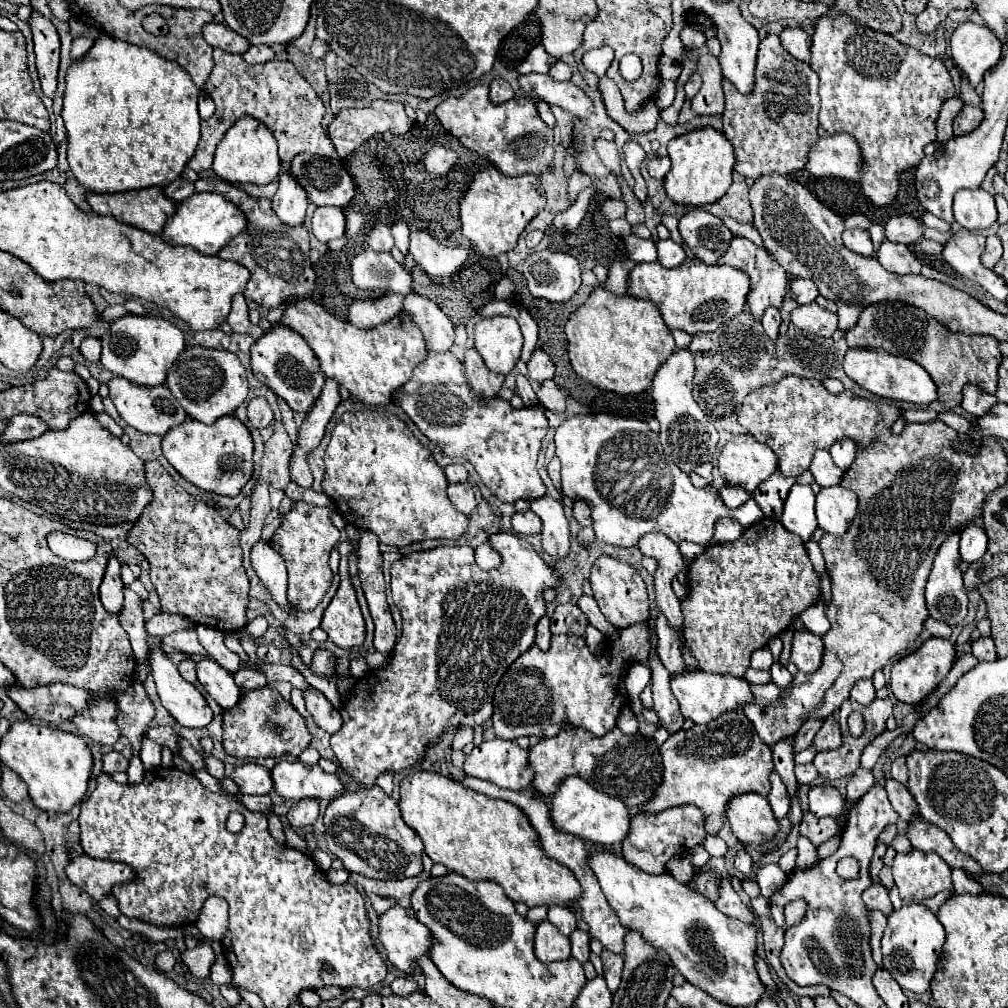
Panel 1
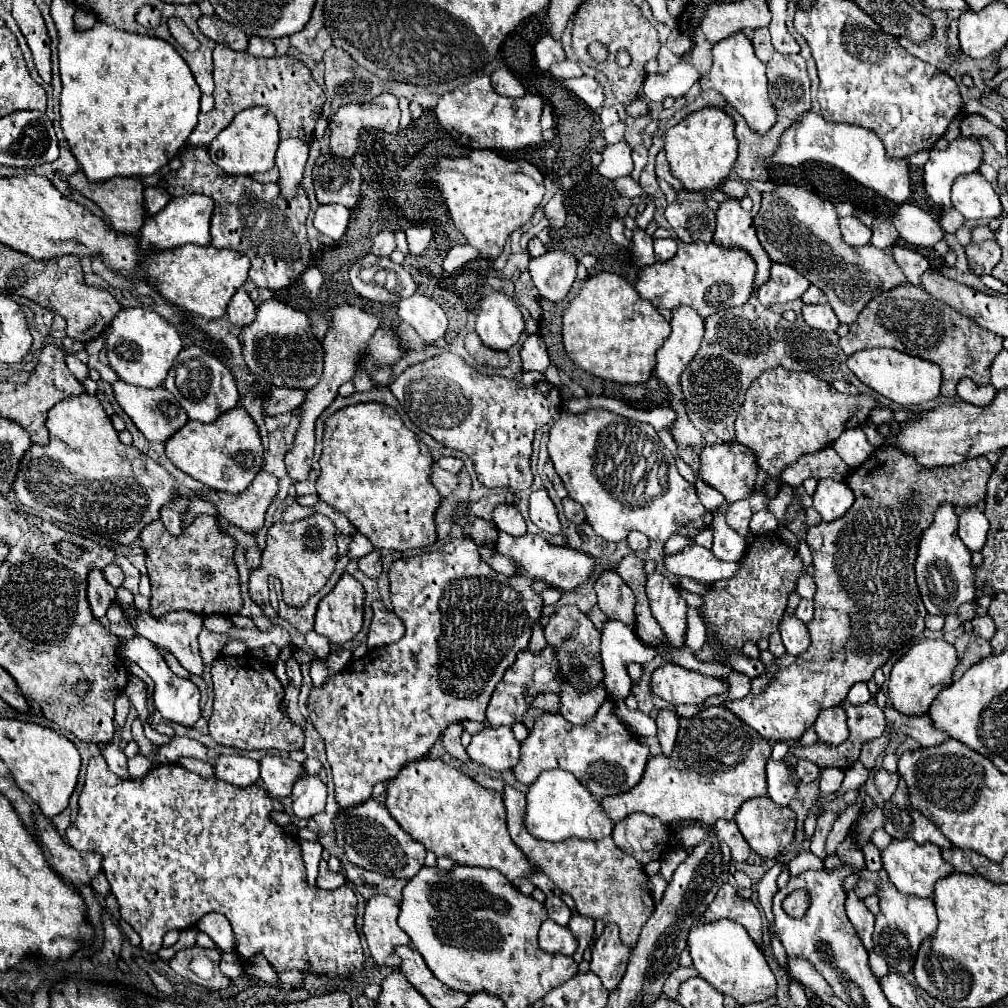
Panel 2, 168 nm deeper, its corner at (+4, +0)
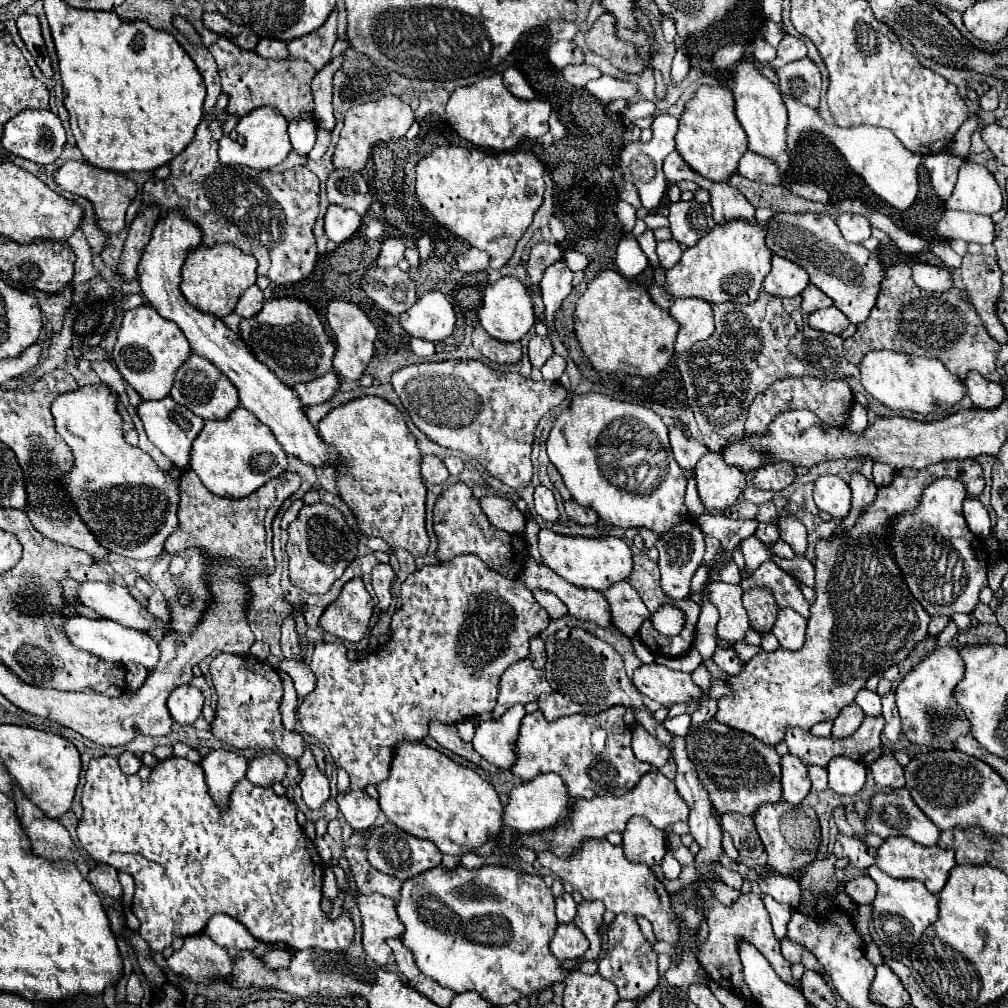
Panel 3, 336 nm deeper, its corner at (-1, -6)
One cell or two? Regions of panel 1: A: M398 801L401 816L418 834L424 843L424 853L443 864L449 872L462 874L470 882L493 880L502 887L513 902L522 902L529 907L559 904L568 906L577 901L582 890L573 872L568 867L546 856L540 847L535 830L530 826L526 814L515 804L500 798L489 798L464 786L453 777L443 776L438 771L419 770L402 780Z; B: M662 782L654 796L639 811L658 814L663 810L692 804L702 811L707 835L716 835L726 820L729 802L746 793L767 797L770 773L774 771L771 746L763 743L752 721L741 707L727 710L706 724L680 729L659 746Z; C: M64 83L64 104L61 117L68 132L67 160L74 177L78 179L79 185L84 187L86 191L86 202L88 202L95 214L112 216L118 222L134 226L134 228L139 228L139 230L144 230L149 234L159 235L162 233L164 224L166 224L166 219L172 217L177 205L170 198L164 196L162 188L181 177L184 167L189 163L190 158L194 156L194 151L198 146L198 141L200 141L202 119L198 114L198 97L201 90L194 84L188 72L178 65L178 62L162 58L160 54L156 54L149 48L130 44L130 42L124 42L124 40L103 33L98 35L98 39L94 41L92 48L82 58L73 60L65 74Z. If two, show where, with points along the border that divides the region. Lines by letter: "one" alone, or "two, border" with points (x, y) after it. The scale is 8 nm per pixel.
A: one
B: one
C: two, border (161, 188), (154, 185), (128, 191), (103, 193), (97, 193), (92, 190), (86, 191)

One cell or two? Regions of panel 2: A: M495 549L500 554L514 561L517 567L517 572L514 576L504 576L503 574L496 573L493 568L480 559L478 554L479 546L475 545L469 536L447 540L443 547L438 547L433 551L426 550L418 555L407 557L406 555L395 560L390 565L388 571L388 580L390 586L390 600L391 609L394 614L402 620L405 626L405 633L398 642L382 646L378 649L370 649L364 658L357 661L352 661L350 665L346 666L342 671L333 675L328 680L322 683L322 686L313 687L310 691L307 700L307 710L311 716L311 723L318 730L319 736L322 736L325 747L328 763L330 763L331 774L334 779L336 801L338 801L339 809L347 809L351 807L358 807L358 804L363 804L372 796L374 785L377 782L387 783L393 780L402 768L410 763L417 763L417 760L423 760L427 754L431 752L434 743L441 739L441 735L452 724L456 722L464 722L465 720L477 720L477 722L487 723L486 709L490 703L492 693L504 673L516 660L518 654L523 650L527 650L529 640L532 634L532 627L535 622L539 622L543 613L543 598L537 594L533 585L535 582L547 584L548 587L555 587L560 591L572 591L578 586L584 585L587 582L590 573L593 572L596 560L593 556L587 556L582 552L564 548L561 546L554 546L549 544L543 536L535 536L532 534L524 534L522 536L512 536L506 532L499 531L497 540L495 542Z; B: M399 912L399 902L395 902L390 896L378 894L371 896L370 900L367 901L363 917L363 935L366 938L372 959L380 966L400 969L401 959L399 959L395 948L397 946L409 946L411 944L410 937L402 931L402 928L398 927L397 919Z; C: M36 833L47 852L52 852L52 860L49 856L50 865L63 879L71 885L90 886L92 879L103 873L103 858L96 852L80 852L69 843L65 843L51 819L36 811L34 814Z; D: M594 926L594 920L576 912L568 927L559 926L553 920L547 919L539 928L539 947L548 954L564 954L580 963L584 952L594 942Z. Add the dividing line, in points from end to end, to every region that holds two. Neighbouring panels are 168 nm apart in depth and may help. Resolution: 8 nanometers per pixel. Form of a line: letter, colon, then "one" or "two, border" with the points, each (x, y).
A: one
B: one
C: one
D: two, border (568, 927), (568, 930), (577, 942), (572, 956)

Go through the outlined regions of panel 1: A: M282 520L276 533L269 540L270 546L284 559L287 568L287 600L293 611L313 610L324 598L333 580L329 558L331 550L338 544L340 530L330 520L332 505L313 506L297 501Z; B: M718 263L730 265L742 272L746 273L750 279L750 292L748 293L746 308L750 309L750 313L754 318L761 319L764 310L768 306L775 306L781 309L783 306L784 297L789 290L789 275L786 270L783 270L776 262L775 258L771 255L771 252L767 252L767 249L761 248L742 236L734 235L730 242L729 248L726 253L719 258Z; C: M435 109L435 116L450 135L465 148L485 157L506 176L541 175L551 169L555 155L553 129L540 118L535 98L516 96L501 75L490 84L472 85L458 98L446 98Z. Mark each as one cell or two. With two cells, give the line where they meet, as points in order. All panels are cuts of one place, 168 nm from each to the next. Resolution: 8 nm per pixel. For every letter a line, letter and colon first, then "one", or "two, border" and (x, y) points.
A: one
B: one
C: two, border (489, 84), (488, 97), (496, 103), (516, 96)

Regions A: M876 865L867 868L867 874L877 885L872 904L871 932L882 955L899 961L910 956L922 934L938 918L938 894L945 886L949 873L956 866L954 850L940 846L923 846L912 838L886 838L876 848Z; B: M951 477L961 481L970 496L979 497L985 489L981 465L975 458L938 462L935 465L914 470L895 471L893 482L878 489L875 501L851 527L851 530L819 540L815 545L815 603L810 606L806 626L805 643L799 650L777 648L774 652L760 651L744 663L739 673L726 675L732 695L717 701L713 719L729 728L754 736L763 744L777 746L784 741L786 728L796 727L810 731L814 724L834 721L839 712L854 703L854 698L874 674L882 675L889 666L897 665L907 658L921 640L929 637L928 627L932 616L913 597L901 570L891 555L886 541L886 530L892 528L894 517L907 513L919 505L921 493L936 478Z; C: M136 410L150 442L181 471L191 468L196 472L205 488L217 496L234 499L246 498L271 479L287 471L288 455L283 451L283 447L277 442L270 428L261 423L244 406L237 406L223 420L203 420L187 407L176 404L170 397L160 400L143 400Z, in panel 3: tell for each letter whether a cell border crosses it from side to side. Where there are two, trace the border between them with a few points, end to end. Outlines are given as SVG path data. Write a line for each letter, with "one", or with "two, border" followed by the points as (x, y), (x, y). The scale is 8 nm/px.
A: two, border (876, 864), (884, 873), (893, 877), (918, 879), (937, 895)
B: one
C: two, border (206, 420), (192, 442), (189, 457), (190, 467)

